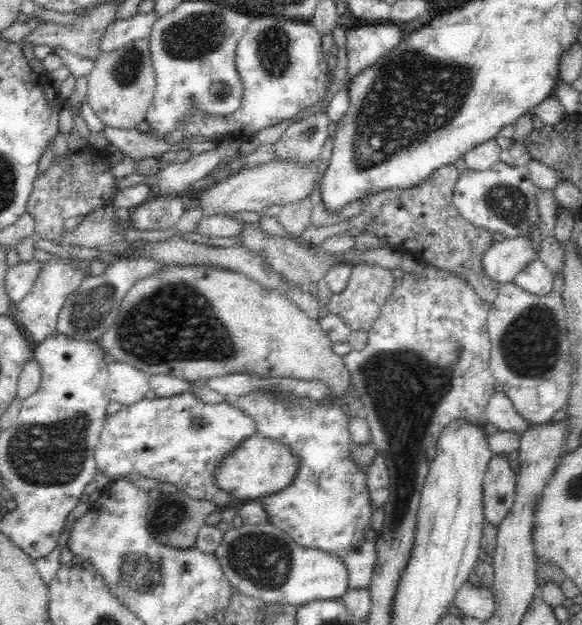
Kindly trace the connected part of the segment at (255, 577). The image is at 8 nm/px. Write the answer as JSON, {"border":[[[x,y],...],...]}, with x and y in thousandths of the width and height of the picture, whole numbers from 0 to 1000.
{"border":[[[464,835],[438,840],[418,838],[411,845],[392,843],[368,886],[399,939],[411,942],[411,947],[424,954],[445,955],[459,966],[490,965],[514,970],[536,960],[586,958],[598,946],[600,914],[586,891],[565,883],[524,877],[486,851],[486,846],[466,840]]]}

